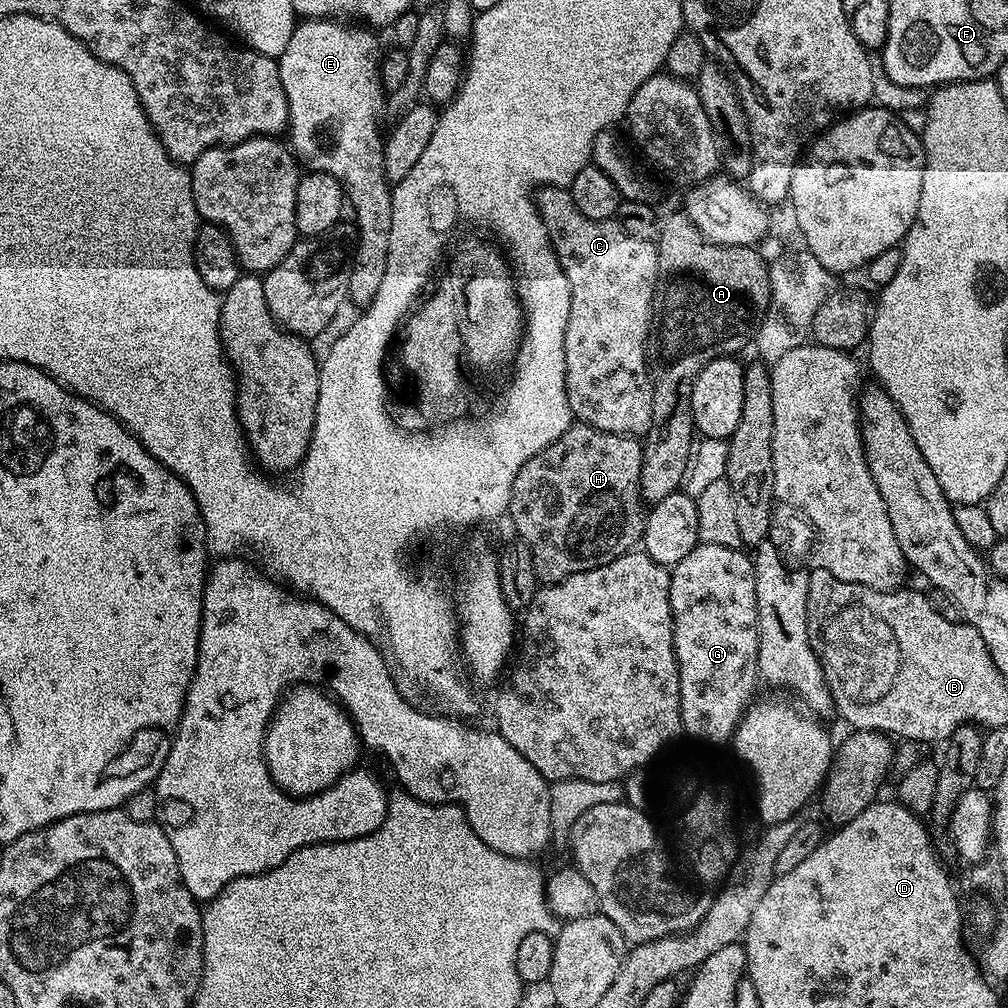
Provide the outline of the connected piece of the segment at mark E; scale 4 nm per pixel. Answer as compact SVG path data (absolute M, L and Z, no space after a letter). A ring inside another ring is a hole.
M315 18L305 19L297 23L294 34L290 34L290 42L286 42L286 50L278 58L280 65L280 77L282 78L282 90L286 90L286 102L288 103L288 127L287 135L292 135L290 147L299 163L310 172L325 172L343 186L346 193L347 203L356 211L356 228L354 227L354 251L352 253L352 269L350 270L350 286L348 287L348 300L351 303L368 305L378 294L378 286L382 286L382 278L386 274L386 258L390 254L390 218L392 217L392 188L388 179L384 177L384 136L380 132L380 115L386 112L386 89L380 80L380 63L382 51L380 44L376 41L377 33L368 26L357 26L352 22L341 22L336 18L318 20Z

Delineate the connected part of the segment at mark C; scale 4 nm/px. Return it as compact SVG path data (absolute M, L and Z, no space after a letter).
M545 184L534 192L536 209L546 226L546 234L552 243L554 254L566 274L566 282L570 282L570 318L566 322L566 398L570 402L573 417L579 423L589 424L598 430L613 432L619 436L643 437L652 421L652 377L648 374L648 357L646 345L652 323L652 302L656 298L656 279L658 274L658 253L652 240L634 238L634 234L626 234L626 230L615 219L595 220L586 218L578 206L574 206L574 198L567 187L558 184Z

